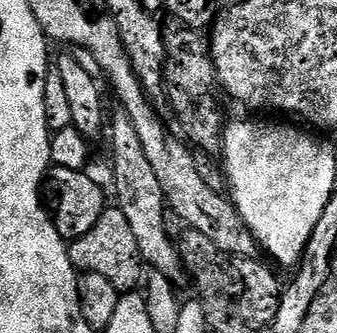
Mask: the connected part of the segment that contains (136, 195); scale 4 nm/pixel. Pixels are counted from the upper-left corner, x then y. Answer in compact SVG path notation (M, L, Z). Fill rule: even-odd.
M115 111L115 116L108 120L108 136L110 132L110 168L114 171L114 192L112 188L112 200L117 208L128 218L132 225L132 235L136 238L136 246L140 246L140 254L143 261L153 271L164 274L169 280L181 281L184 276L184 265L182 255L178 252L178 245L175 237L170 237L170 232L166 229L166 216L168 217L168 205L164 198L164 190L160 190L160 181L156 179L156 173L148 163L148 158L144 154L144 146L140 143L140 138L136 135L136 128L132 126L132 120L124 111Z

